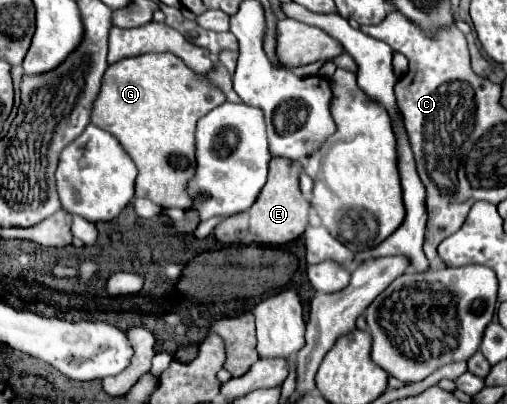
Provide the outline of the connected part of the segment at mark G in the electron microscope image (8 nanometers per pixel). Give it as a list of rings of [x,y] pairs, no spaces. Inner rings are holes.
[[[141,54],[131,58],[121,58],[111,64],[103,76],[101,92],[91,110],[91,124],[113,134],[129,158],[135,162],[139,174],[135,180],[135,198],[147,198],[161,208],[183,208],[189,210],[189,196],[185,184],[193,176],[195,154],[193,154],[193,132],[201,116],[211,112],[215,106],[223,104],[225,96],[203,76],[191,72],[183,60],[173,54]]]

